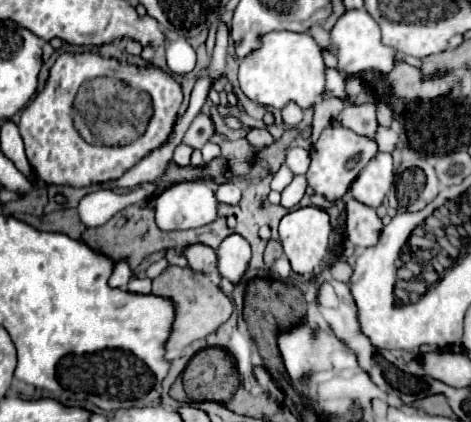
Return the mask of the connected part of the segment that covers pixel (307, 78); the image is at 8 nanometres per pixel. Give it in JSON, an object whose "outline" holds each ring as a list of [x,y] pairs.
{"outline":[[[270,32],[262,38],[262,48],[240,62],[238,80],[242,92],[262,106],[284,108],[288,102],[296,102],[302,110],[308,110],[324,94],[326,64],[322,48],[310,34]]]}

